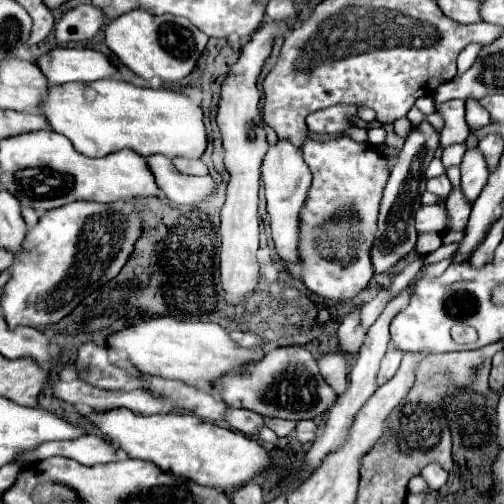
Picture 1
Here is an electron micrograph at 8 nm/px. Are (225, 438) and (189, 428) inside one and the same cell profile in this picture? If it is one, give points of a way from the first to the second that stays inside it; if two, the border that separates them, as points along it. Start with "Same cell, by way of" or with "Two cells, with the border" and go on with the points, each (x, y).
Same cell, by way of (207, 441)

